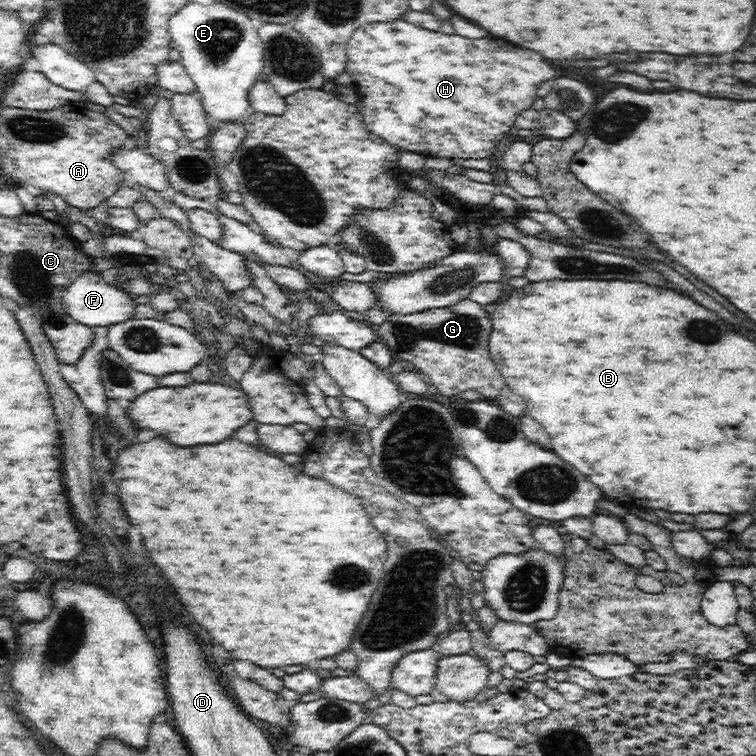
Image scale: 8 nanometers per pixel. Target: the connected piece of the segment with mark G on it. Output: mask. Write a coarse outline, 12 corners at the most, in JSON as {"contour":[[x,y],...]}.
{"contour":[[469,298],[375,328],[444,396],[506,386]]}

